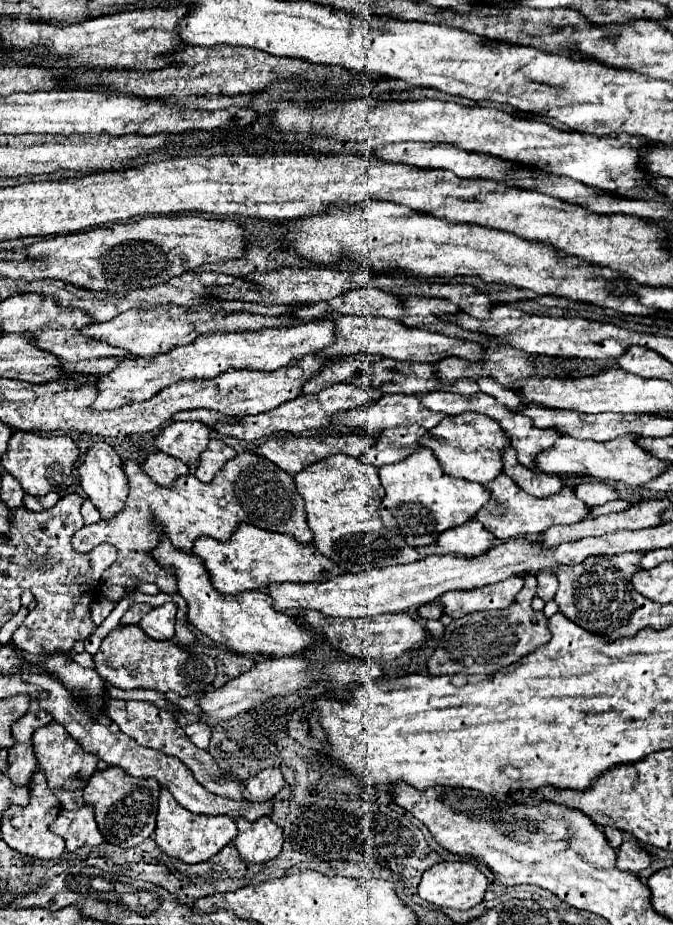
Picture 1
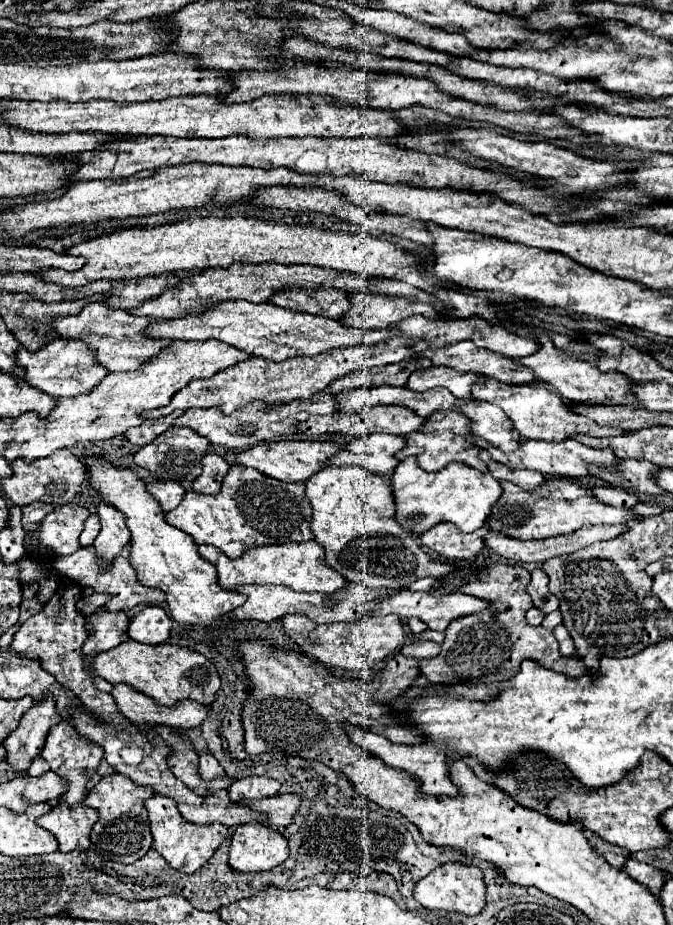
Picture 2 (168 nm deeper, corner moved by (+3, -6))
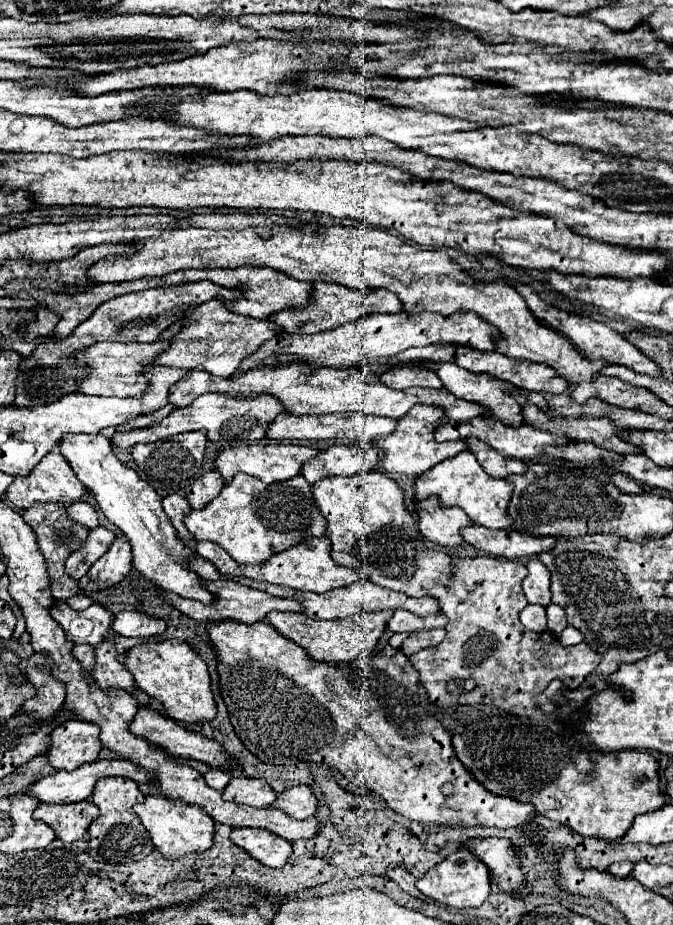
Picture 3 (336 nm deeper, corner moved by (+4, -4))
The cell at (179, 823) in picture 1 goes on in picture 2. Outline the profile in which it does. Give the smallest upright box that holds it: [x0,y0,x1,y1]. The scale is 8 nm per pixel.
[146,795,228,873]

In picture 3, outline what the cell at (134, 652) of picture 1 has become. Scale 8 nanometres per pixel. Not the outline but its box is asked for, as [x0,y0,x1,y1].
[125,641,215,725]

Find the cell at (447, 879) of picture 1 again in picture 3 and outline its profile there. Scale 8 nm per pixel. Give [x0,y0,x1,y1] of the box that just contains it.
[417,849,491,909]

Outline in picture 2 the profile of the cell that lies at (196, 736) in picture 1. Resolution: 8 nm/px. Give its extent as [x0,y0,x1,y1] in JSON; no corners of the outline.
[200,753,224,779]

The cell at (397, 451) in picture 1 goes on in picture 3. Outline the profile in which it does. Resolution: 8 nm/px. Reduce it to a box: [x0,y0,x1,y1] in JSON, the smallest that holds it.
[301,445,381,485]

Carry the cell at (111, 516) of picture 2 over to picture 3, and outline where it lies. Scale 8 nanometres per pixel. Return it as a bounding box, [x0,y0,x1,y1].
[79,535,131,591]

